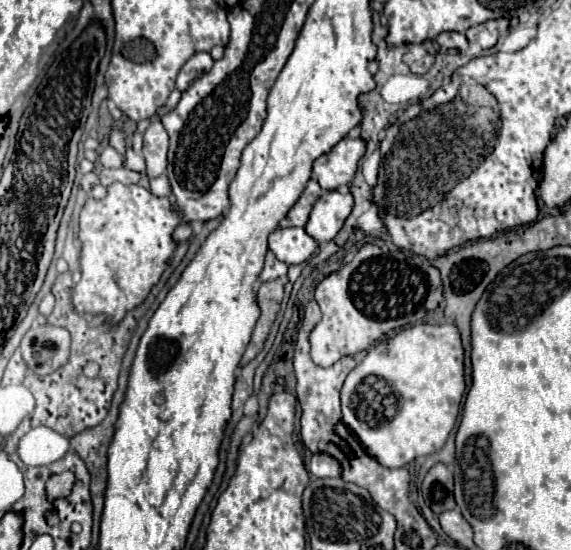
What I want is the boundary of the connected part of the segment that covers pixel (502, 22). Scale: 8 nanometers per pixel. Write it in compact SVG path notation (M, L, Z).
M492 19L492 21L486 21L486 23L480 23L476 27L470 27L466 31L466 37L468 41L476 41L482 45L482 49L490 49L496 45L498 41L498 33L502 29L508 27L508 21L506 19Z

